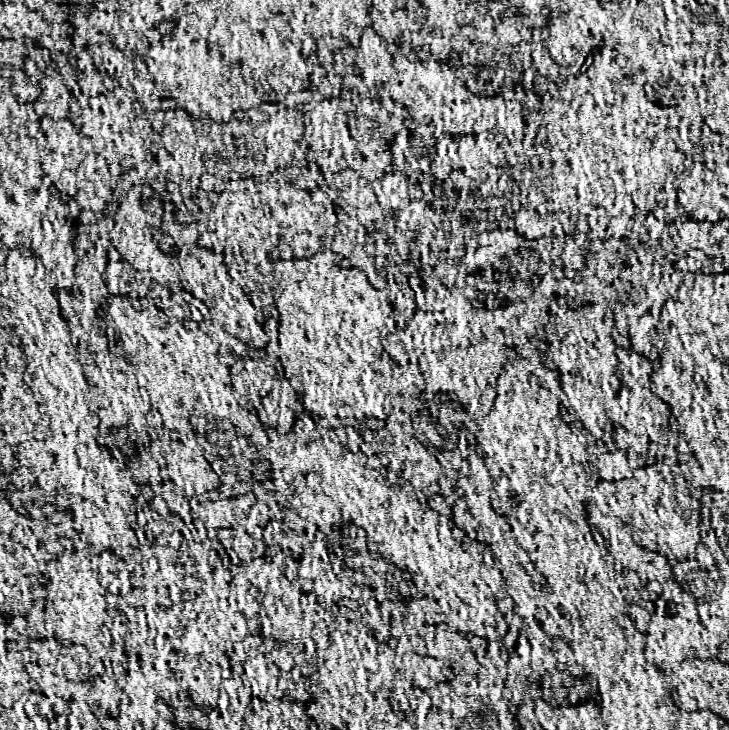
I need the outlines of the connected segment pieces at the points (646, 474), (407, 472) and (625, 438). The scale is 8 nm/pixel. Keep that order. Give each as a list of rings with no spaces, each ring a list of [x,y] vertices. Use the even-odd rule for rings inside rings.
[[[671,458],[653,462],[639,472],[629,476],[631,490],[635,494],[635,512],[631,514],[629,528],[633,540],[647,550],[655,550],[667,556],[671,562],[683,560],[697,552],[701,546],[701,528],[699,528],[699,512],[695,508],[693,496],[689,492],[687,480],[683,478],[679,464]]]
[[[407,438],[403,460],[403,476],[413,486],[425,486],[429,482],[435,482],[443,474],[443,466],[439,464],[439,460],[431,452],[427,452],[415,438]]]
[[[615,428],[613,430],[613,442],[615,442],[615,448],[623,450],[623,452],[635,452],[635,454],[643,454],[645,452],[645,444],[637,436],[629,434],[623,428]]]

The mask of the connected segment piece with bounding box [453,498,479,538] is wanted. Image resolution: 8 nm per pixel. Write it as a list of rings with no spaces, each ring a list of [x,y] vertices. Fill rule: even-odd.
[[[463,498],[457,500],[457,504],[455,504],[455,508],[453,508],[453,520],[455,520],[455,524],[457,524],[461,530],[465,530],[465,534],[467,534],[469,538],[477,538],[479,526],[477,526],[475,518],[471,516],[471,512],[469,512],[469,508],[467,508],[467,504],[465,504]]]

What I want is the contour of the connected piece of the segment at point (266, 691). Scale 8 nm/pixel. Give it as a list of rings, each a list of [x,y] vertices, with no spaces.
[[[257,654],[249,660],[243,662],[243,682],[245,686],[251,690],[253,696],[261,698],[261,700],[275,700],[281,698],[287,688],[291,686],[291,680],[285,672],[281,672],[275,662],[265,656],[265,654]]]

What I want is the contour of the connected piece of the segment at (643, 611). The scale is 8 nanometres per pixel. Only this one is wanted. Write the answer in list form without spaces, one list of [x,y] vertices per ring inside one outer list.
[[[631,606],[631,608],[629,608],[629,616],[633,618],[633,622],[635,622],[635,626],[639,628],[639,632],[645,632],[647,622],[649,622],[649,612],[647,612],[647,608]]]

